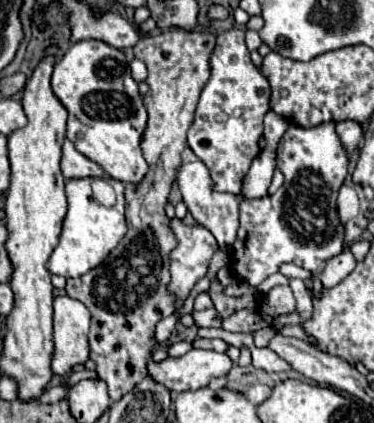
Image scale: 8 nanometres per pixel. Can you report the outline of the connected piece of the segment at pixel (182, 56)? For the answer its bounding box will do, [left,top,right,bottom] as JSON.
[66,28,216,400]

